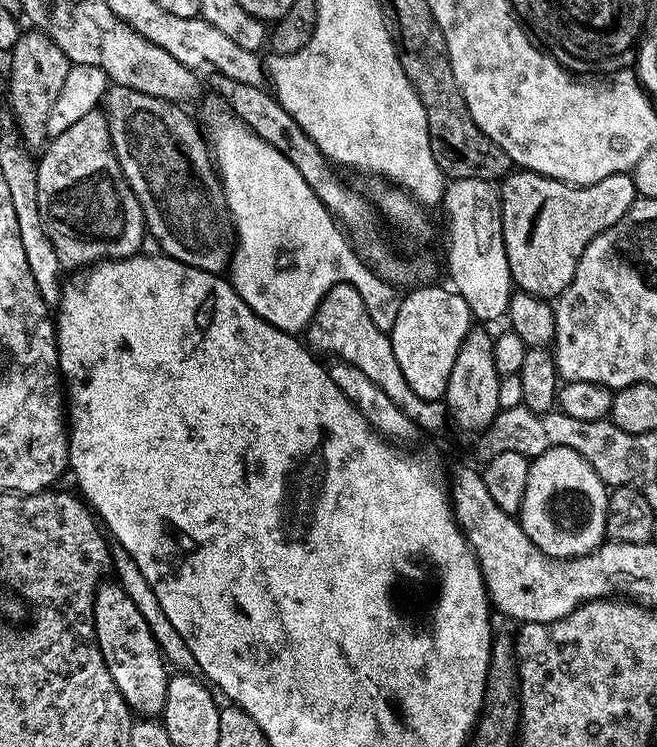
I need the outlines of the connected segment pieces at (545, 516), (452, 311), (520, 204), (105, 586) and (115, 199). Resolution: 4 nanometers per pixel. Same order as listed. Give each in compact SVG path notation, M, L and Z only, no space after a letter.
M551 448L535 457L528 466L526 494L518 519L526 538L554 558L585 556L605 543L606 506L609 485L598 478L594 466L569 448Z
M416 286L412 293L404 296L402 306L398 309L398 319L394 322L394 330L390 333L394 346L394 358L398 358L398 366L402 366L402 374L406 374L406 382L410 382L410 390L423 400L439 400L444 395L450 370L454 370L454 362L460 353L462 342L474 328L474 317L466 299L451 287L428 288L432 286Z
M516 170L504 177L498 191L500 228L512 283L519 291L541 298L564 293L574 278L582 250L600 232L618 223L638 199L635 183L626 172L577 186L539 176L537 172Z
M101 583L96 589L92 607L92 625L96 631L100 653L106 662L106 670L110 670L114 686L118 686L122 698L133 713L144 718L159 717L166 702L166 690L170 679L169 665L150 626L146 626L146 618L138 614L138 606L134 606L127 590L120 587L119 583L108 583Z
M103 111L84 115L79 122L74 122L74 126L70 126L70 130L51 137L39 153L36 177L42 226L54 250L58 250L58 258L65 269L80 268L83 264L95 266L102 260L127 260L139 253L146 234L144 211L122 172L110 138L108 118Z

